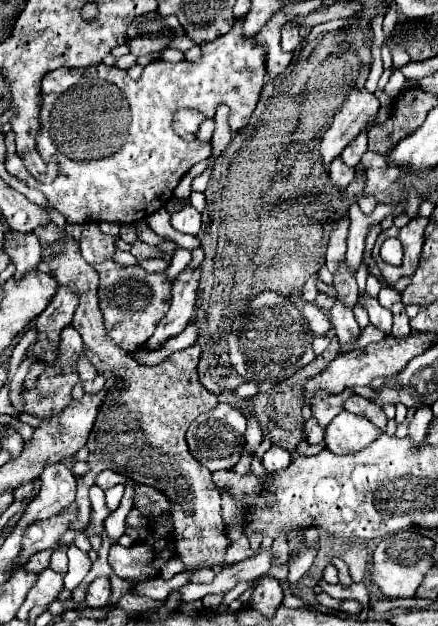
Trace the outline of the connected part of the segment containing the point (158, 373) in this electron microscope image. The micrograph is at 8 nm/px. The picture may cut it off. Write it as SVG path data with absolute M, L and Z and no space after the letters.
M53 222L43 228L35 228L35 234L43 248L57 240L63 240L67 244L67 252L53 260L51 268L59 284L79 284L79 288L83 288L83 296L73 316L73 326L81 334L83 344L87 348L87 358L97 368L97 372L103 378L117 376L125 382L123 388L111 390L99 406L99 414L87 440L89 472L85 472L77 482L75 504L79 516L71 524L71 528L85 528L91 512L91 506L85 504L87 490L93 484L93 478L109 468L131 478L133 482L155 486L161 492L167 492L173 498L173 502L177 502L173 504L171 518L175 528L177 556L185 564L223 564L223 554L229 546L229 540L225 538L221 520L221 496L211 478L211 472L207 472L207 468L193 460L185 442L187 424L191 424L201 412L209 412L217 404L217 396L207 392L197 378L197 362L201 354L199 344L175 352L175 356L167 358L155 368L139 366L123 348L111 342L111 338L107 336L107 330L103 326L103 312L99 310L97 298L99 276L81 258L79 244L75 244L67 234L61 234Z

